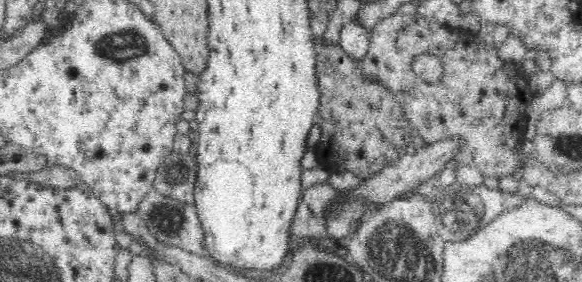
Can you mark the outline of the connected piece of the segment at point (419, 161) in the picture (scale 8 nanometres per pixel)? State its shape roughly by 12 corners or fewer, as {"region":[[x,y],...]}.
{"region":[[425,144],[339,190],[322,208],[327,234],[354,235],[380,206],[413,192],[457,154]]}

